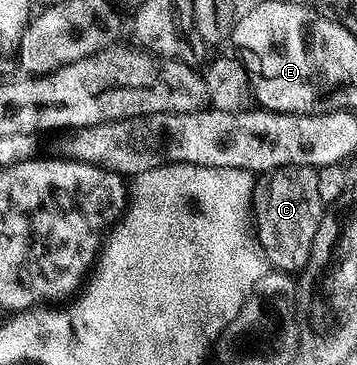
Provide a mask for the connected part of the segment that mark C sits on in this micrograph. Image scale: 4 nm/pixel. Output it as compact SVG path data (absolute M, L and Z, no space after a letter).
M280 167L256 180L253 188L253 222L259 245L270 268L297 273L307 265L319 221L327 204L319 197L319 177L311 167Z

